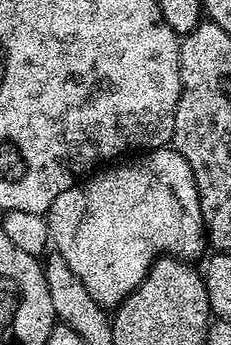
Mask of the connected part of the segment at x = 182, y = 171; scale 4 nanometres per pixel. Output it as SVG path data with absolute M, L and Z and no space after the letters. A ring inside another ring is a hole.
M170 146L156 147L138 157L88 174L53 201L45 218L54 250L67 262L69 269L81 277L81 285L89 289L89 297L108 309L118 307L137 285L141 285L141 281L145 281L156 259L174 257L195 261L205 248L203 214L193 169L189 169L189 161Z

